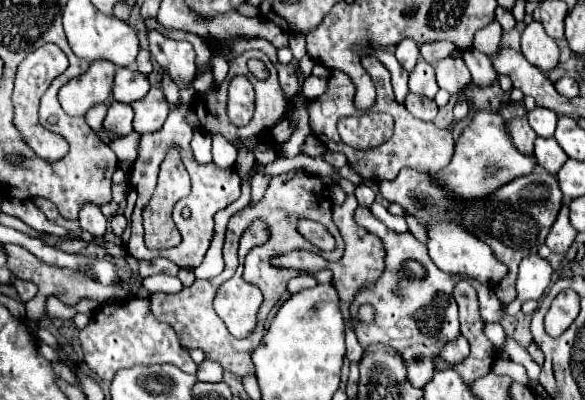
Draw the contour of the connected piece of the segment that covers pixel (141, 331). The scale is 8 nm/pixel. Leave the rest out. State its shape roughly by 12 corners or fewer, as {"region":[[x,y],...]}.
{"region":[[149,300],[103,304],[79,332],[103,380],[135,364],[197,364]]}

